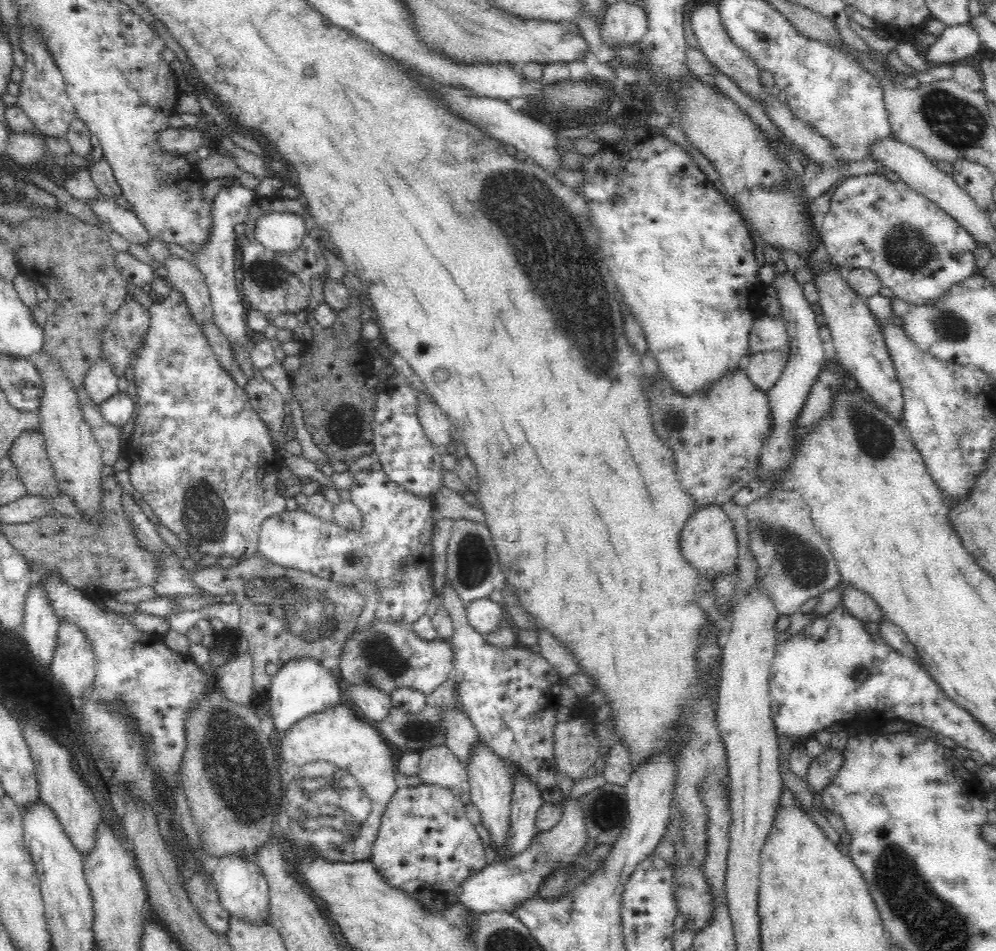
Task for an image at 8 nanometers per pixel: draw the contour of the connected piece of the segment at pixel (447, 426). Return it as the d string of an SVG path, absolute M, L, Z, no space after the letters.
M417 391L417 415L425 435L436 447L447 446L452 442L452 422L435 402L431 402L426 394Z

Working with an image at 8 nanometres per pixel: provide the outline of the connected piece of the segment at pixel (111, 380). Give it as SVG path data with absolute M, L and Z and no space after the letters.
M101 356L95 362L95 366L87 373L84 380L86 394L91 398L91 402L100 405L106 402L110 396L114 396L117 389L118 377L114 375L112 367L106 363L106 359Z

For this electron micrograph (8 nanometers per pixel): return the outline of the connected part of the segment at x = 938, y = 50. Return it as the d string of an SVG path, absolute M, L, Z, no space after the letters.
M956 24L948 26L937 36L932 46L927 46L928 52L924 55L926 61L934 64L952 64L954 61L966 58L980 52L980 35L971 24Z

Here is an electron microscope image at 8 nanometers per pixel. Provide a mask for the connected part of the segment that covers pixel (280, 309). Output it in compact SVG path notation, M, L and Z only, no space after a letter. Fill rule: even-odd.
M278 195L269 198L257 199L255 204L250 206L249 213L243 221L245 234L240 238L240 252L242 252L242 269L244 279L243 301L248 309L258 310L266 316L269 322L278 318L279 314L289 312L295 314L298 311L305 311L309 306L311 296L312 277L321 275L322 280L328 279L328 264L322 254L322 248L318 242L310 236L310 231L316 227L315 220L310 216L303 199L284 199ZM272 209L274 212L289 212L297 214L304 219L307 234L302 240L302 246L294 252L272 252L266 249L255 238L255 229L258 217L265 211Z

